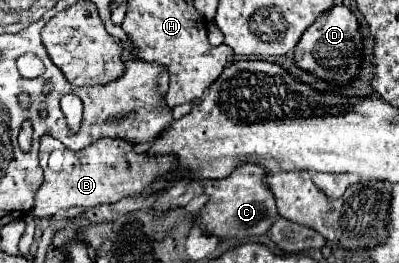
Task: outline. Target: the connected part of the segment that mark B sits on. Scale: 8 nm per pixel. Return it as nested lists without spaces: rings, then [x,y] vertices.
[[[44,136],[40,140],[40,166],[44,170],[44,184],[36,192],[30,214],[36,218],[50,218],[60,210],[94,208],[98,204],[114,204],[120,198],[136,196],[140,190],[148,190],[158,176],[170,174],[176,168],[176,160],[170,156],[136,154],[130,142],[112,138],[100,138],[86,150],[72,152],[62,142]]]

